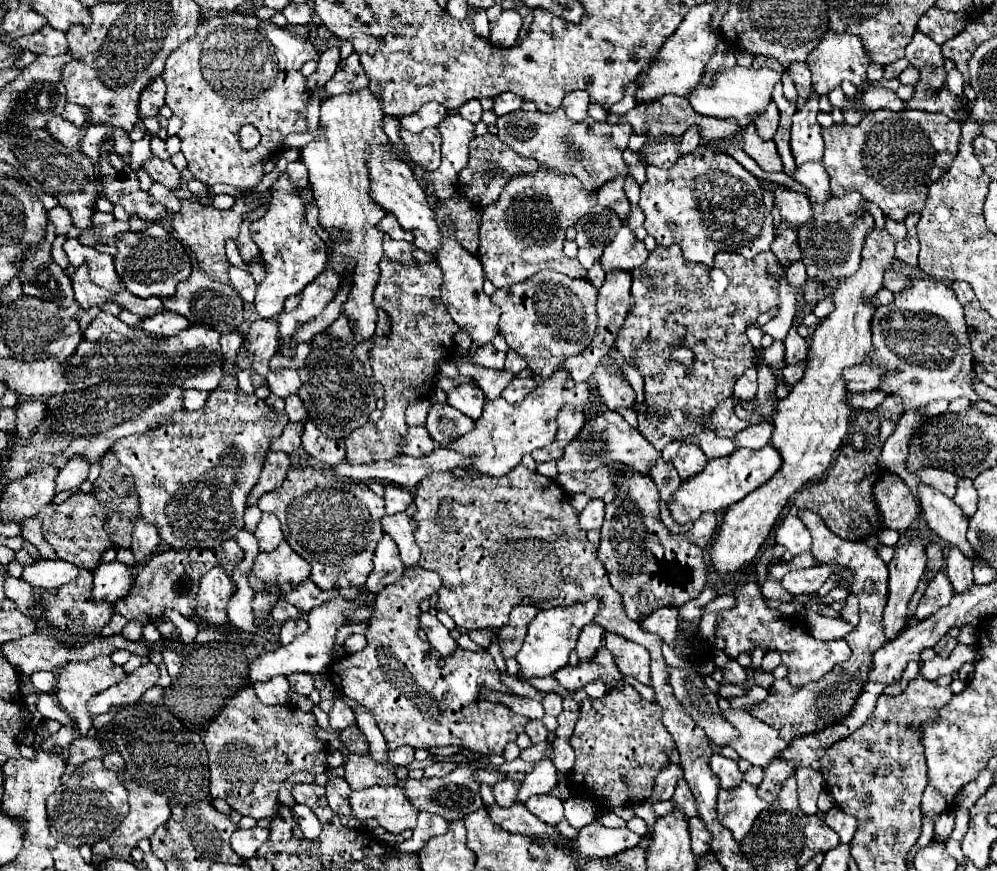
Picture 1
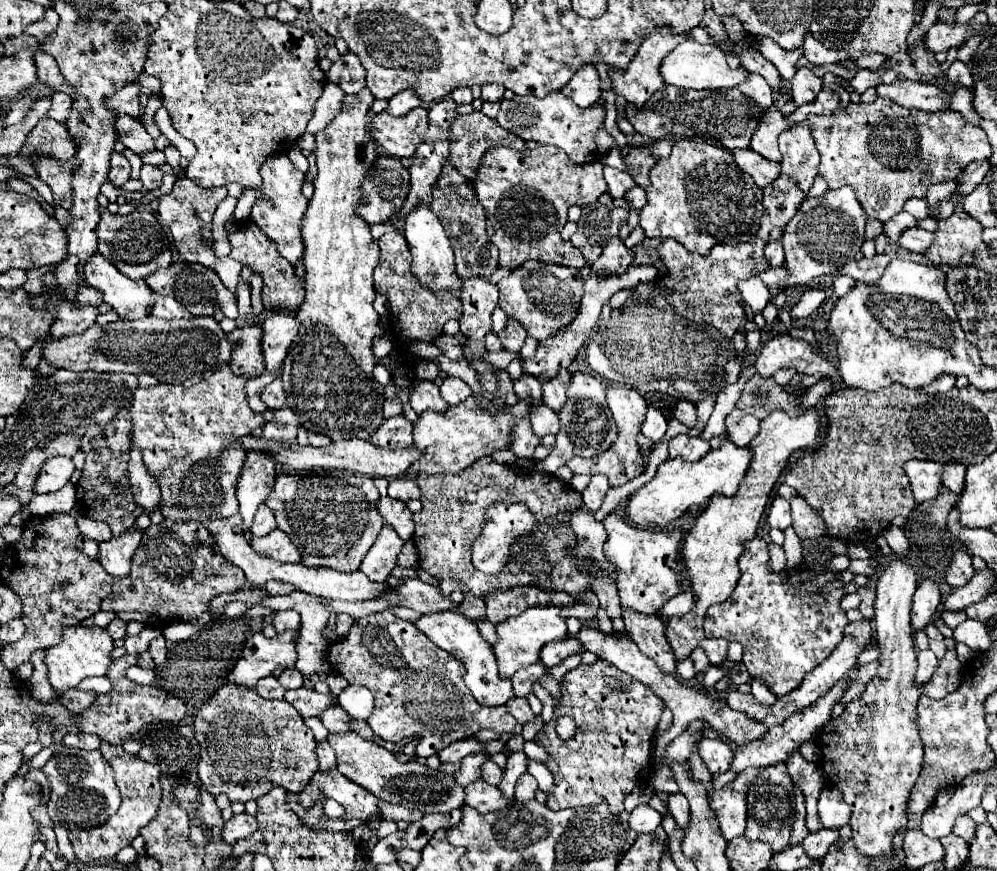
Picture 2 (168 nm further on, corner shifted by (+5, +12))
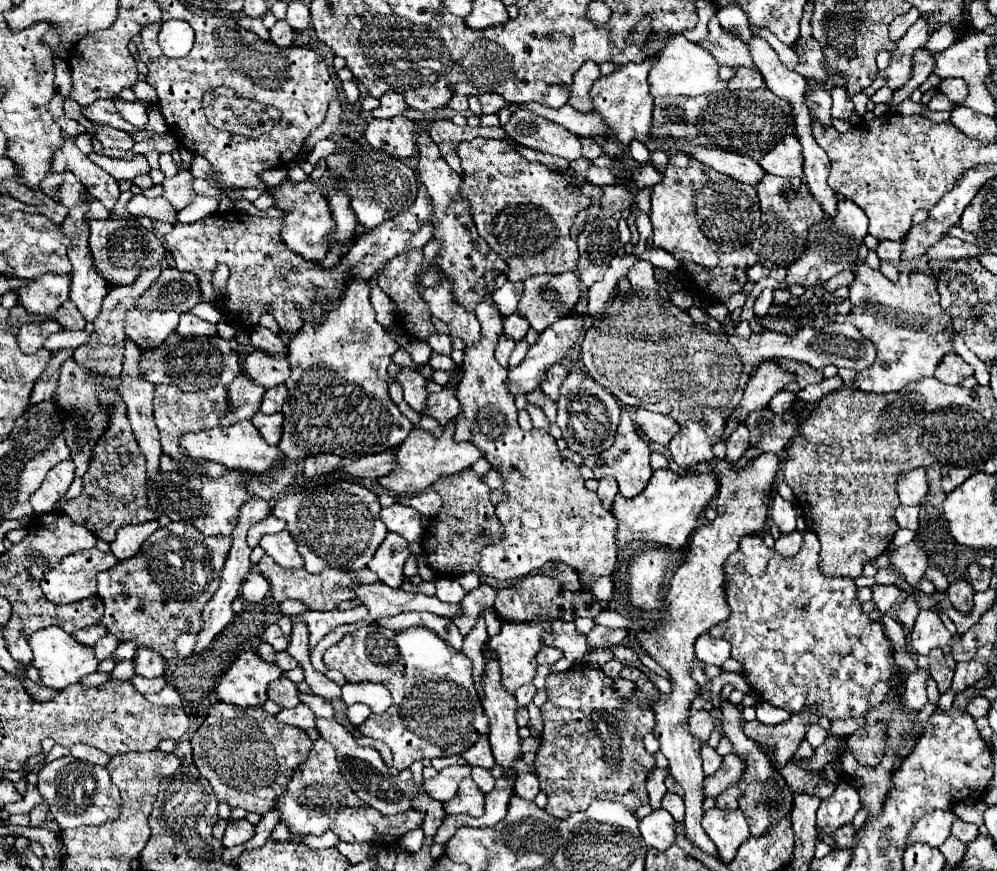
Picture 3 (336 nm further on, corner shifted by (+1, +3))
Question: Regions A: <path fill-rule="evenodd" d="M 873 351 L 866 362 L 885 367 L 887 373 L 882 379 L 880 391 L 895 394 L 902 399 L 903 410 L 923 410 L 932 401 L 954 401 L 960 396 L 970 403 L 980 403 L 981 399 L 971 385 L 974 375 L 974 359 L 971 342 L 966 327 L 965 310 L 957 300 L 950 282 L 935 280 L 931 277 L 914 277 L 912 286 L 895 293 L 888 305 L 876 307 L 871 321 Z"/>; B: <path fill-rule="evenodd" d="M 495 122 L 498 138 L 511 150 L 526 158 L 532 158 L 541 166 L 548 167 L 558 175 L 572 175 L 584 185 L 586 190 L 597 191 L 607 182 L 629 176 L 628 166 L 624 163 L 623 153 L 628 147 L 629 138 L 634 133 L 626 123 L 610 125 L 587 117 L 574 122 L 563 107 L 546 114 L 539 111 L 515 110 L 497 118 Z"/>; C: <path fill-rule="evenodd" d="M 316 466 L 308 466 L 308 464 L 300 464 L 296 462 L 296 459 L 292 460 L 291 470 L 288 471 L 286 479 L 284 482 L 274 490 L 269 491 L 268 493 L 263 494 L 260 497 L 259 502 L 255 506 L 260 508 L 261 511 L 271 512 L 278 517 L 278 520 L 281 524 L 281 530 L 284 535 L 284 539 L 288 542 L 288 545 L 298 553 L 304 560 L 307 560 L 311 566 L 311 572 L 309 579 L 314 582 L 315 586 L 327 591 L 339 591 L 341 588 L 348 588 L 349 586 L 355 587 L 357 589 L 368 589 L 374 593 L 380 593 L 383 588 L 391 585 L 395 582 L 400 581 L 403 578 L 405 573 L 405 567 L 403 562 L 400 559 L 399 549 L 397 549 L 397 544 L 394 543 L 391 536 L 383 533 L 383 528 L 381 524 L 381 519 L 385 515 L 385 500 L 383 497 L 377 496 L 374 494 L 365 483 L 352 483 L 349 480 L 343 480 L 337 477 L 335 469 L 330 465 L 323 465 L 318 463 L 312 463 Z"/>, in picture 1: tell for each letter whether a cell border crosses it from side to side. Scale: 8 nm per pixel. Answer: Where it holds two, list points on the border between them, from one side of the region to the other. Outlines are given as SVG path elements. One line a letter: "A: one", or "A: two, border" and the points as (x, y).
A: one
B: one
C: two, border (385, 534), (373, 549), (371, 557), (372, 569), (365, 580), (364, 587)

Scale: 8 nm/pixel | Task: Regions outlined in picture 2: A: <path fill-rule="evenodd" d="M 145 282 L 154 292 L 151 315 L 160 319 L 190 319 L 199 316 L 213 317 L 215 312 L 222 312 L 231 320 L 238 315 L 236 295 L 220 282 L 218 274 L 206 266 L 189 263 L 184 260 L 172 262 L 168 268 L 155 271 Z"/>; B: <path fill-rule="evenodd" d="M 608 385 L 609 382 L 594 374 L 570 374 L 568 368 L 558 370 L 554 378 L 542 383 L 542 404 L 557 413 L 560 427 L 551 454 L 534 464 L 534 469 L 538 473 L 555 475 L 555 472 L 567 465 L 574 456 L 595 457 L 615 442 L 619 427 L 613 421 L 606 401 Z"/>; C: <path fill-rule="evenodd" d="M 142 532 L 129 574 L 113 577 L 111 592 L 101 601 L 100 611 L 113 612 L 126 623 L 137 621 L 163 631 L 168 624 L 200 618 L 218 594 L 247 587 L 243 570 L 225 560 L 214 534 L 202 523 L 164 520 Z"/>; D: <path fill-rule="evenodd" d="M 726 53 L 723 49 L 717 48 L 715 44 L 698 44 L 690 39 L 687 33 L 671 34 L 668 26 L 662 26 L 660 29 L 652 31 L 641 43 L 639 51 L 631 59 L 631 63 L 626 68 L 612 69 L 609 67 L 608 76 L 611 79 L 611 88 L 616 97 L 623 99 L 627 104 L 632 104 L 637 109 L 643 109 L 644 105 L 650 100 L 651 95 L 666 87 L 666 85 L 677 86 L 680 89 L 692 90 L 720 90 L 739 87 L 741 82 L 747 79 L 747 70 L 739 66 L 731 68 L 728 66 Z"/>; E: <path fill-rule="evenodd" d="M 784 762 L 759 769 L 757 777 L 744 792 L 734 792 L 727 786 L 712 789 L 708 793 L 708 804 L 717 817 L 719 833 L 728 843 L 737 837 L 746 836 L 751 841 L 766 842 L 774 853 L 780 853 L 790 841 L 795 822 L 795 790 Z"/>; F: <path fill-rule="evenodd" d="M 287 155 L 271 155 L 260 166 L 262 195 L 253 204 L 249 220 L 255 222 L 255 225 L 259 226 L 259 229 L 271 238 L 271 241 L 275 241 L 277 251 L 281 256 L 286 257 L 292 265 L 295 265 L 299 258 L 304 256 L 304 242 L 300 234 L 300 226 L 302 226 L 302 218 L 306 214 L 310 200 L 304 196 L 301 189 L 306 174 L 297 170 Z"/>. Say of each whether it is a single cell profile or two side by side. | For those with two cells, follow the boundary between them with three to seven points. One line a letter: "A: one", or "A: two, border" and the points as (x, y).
A: two, border (154, 293), (169, 294), (175, 297), (194, 316)
B: two, border (572, 374), (566, 389), (566, 399), (557, 413)
C: one
D: two, border (690, 39), (681, 41), (660, 62), (659, 73), (665, 85)
E: two, border (746, 793), (746, 814), (744, 834)
F: one

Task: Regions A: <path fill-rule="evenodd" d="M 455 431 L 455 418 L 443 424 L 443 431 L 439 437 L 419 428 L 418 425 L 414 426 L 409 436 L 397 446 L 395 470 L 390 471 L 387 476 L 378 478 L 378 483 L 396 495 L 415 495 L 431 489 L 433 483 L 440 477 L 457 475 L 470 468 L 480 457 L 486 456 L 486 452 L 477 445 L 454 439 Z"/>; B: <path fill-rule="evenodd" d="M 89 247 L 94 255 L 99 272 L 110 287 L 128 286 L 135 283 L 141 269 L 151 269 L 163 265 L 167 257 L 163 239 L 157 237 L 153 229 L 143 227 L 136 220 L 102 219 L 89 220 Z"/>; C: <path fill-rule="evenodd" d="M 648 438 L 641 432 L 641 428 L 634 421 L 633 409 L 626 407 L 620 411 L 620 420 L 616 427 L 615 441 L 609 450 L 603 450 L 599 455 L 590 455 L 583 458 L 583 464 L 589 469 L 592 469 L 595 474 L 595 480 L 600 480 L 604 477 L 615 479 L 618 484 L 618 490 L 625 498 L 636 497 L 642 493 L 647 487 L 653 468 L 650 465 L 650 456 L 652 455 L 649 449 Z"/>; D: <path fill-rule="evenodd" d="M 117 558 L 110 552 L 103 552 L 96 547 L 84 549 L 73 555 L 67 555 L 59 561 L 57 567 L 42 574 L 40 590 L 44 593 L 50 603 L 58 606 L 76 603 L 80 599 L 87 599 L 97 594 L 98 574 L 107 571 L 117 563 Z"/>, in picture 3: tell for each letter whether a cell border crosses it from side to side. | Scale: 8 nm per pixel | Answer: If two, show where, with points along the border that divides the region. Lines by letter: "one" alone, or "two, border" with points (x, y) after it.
A: one
B: one
C: one
D: one

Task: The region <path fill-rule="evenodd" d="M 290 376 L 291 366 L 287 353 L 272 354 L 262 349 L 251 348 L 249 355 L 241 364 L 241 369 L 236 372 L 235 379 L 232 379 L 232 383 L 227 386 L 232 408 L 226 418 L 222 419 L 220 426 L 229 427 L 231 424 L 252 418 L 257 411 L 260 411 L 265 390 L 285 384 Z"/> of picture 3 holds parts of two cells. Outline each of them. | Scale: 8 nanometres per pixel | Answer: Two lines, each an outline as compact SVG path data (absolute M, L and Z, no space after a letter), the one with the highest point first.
M251 348L241 364L247 375L252 376L264 389L285 384L291 376L288 354L272 354L262 349Z
M245 369L238 370L235 379L227 386L232 408L226 418L222 419L220 426L229 427L231 424L252 418L260 411L265 390L262 384L247 375Z

